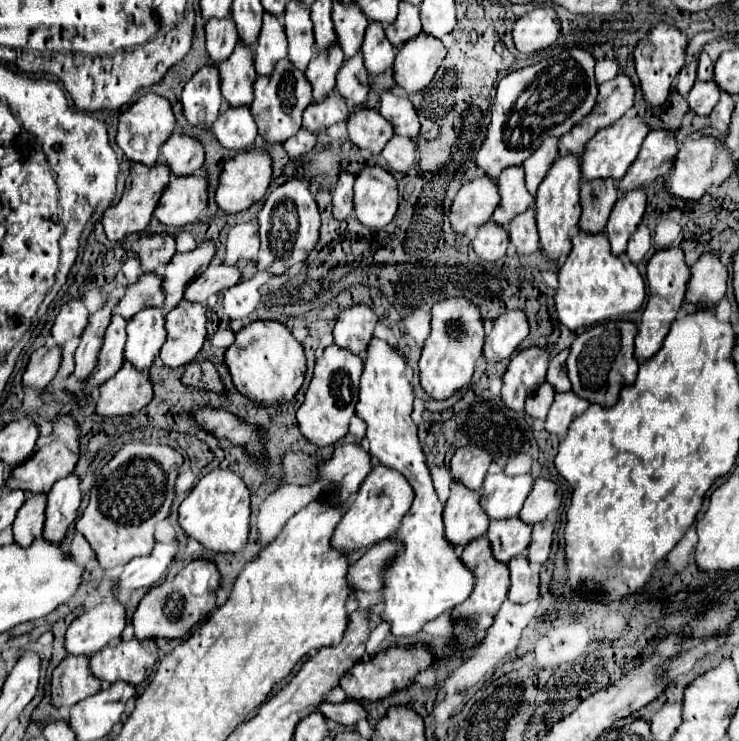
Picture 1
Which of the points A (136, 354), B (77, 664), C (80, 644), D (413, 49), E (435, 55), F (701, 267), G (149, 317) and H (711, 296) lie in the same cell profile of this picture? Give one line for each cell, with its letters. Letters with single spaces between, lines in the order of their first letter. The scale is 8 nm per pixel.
A G
B
C
D E
F H

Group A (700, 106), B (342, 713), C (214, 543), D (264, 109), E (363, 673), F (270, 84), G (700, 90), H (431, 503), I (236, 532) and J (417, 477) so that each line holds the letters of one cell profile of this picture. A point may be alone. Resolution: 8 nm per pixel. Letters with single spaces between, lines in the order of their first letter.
A G
B
C I
D F
E
H J

